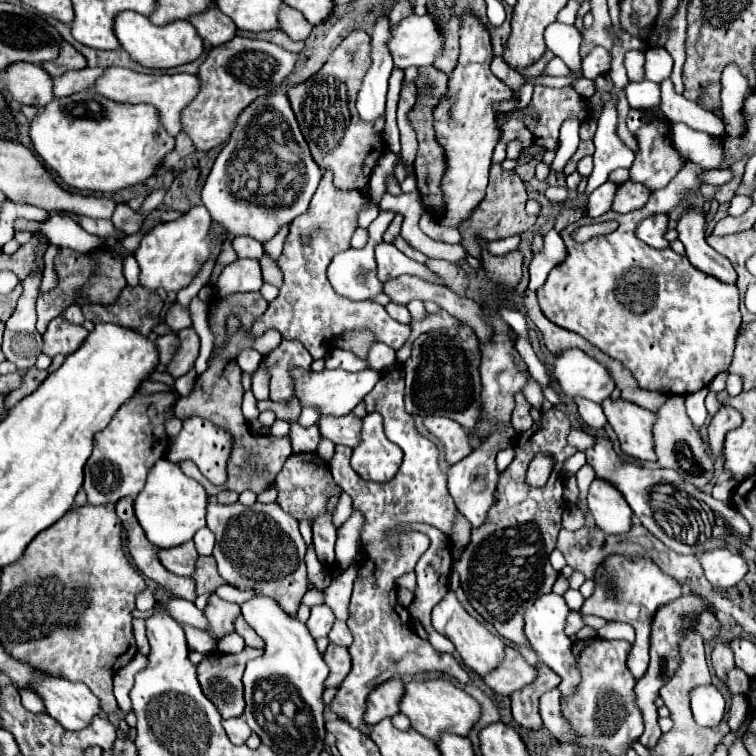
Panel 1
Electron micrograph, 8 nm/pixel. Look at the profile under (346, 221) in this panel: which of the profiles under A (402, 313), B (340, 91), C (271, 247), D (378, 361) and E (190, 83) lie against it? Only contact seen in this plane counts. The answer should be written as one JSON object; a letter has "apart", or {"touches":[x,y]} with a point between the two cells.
{"A":{"touches":[394,318]},"B":{"touches":[336,186]},"C":{"touches":[283,243]},"D":{"touches":[387,345]},"E":"apart"}

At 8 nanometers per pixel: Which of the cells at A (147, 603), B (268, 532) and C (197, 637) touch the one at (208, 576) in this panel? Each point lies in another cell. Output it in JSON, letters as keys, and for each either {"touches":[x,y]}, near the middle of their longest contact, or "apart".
{"A":"apart","B":{"touches":[217,570]},"C":"apart"}

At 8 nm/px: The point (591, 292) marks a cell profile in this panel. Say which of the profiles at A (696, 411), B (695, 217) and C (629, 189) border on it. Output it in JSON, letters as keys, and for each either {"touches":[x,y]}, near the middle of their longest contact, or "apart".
{"A":{"touches":[696,390]},"B":{"touches":[707,274]},"C":{"touches":[634,210]}}

